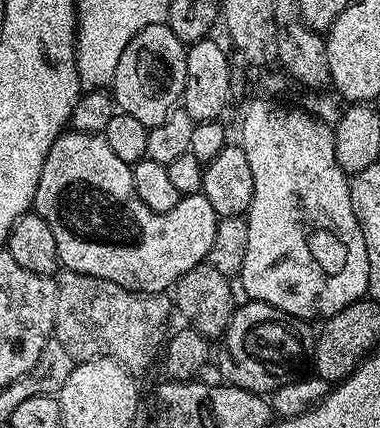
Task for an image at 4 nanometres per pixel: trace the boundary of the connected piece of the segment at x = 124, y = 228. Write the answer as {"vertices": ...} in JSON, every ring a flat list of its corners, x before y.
{"vertices":[[67,129,48,149,48,157,44,161,44,169,40,169,40,181,36,185,33,210,48,221,48,229,52,229,52,237,56,237,58,262,65,270,100,277,144,295,166,293,180,277,184,277,184,273,188,273,188,269,207,262,212,241,216,238,218,214,201,193,183,195,176,209,156,213,136,197,136,185,132,185,133,172,131,164,120,161,120,157,112,153,105,134]]}

